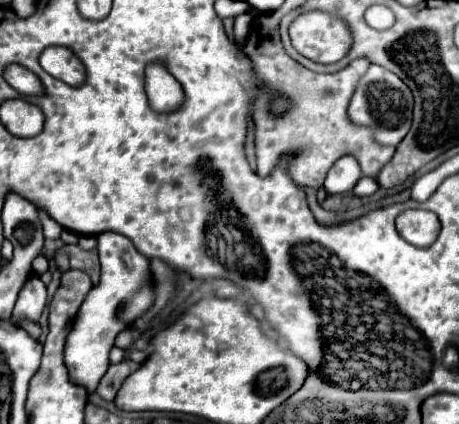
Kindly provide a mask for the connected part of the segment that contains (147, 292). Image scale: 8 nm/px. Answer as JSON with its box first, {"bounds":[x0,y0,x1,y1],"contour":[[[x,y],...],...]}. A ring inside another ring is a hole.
{"bounds":[65,233,153,393],"contour":[[[101,233],[97,237],[97,251],[101,261],[101,281],[81,303],[77,317],[65,343],[65,367],[73,385],[93,393],[109,367],[109,351],[115,335],[131,321],[141,317],[153,303],[153,287],[149,275],[149,259],[145,259],[125,235]]]}

